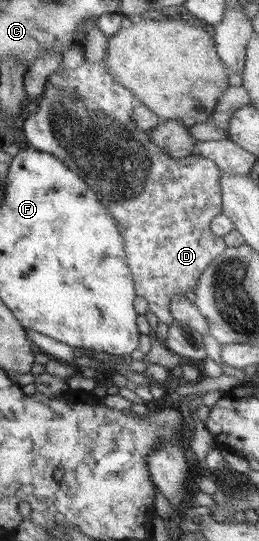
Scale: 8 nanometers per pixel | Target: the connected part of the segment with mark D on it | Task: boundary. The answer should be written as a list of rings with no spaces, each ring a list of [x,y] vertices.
[[[101,60],[95,63],[85,61],[79,69],[62,69],[64,69],[64,66],[59,67],[59,70],[49,75],[45,82],[41,99],[36,101],[38,104],[37,112],[26,113],[24,116],[23,134],[25,134],[25,139],[31,149],[51,153],[51,155],[58,157],[71,171],[78,173],[80,178],[83,177],[87,185],[93,189],[98,196],[98,201],[109,211],[109,215],[113,215],[114,221],[119,225],[121,237],[125,239],[126,262],[133,275],[136,295],[146,299],[147,303],[149,303],[149,311],[157,315],[158,321],[169,326],[174,319],[173,315],[171,315],[171,301],[184,297],[189,288],[195,289],[195,284],[197,284],[197,280],[201,277],[203,270],[207,269],[207,266],[212,263],[215,257],[223,253],[223,250],[227,247],[223,237],[217,236],[210,226],[213,219],[223,213],[221,186],[219,186],[221,185],[221,169],[214,161],[197,153],[181,159],[171,158],[165,150],[159,148],[159,146],[155,145],[155,142],[151,141],[149,134],[145,130],[135,128],[137,124],[131,118],[136,101],[135,94],[117,82],[113,78],[113,74],[109,74],[105,61]]]

